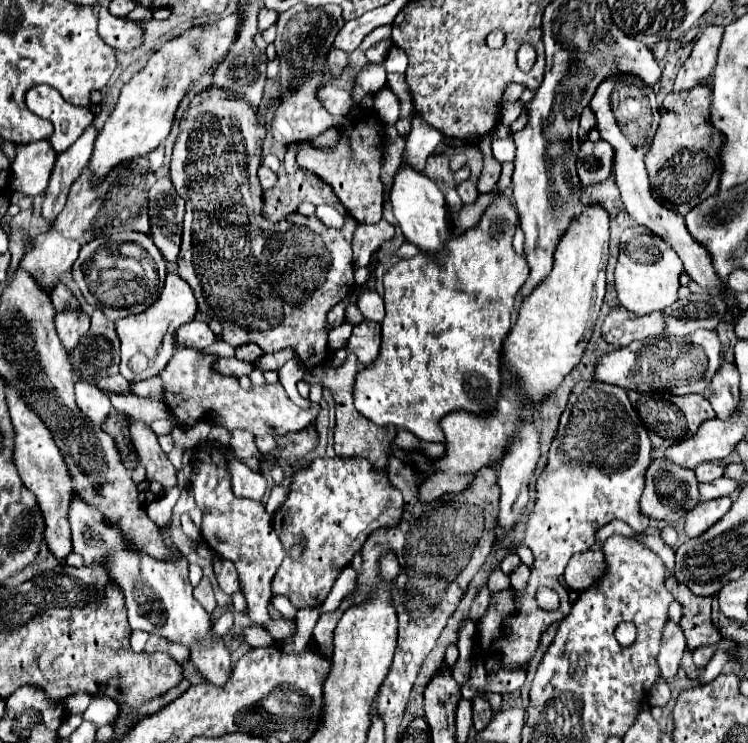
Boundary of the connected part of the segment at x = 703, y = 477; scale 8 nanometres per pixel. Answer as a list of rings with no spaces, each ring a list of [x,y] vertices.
[[[713,461],[711,463],[703,463],[703,465],[699,465],[695,469],[699,483],[711,483],[711,481],[723,477],[723,471],[725,471],[725,465],[719,463],[719,461],[717,463],[713,463]]]

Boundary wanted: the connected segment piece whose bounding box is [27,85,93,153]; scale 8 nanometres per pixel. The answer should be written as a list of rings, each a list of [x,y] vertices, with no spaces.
[[[49,85],[33,87],[27,93],[27,107],[35,115],[47,117],[55,125],[55,131],[49,137],[55,153],[65,153],[93,123],[93,113],[89,109],[79,109],[75,105],[69,105]]]

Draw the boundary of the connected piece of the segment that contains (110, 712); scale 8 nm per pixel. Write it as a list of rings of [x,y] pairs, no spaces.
[[[93,697],[91,705],[87,707],[87,711],[83,713],[85,721],[95,721],[95,725],[103,727],[103,725],[111,725],[115,723],[115,719],[119,717],[119,703],[115,703],[111,697]]]

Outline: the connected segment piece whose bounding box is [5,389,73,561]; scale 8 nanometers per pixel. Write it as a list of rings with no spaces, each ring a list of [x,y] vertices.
[[[5,389],[5,393],[7,393],[11,423],[15,429],[15,449],[13,449],[15,467],[19,471],[23,485],[37,499],[37,507],[45,521],[43,539],[45,539],[51,555],[57,561],[63,561],[71,553],[71,529],[67,525],[67,505],[71,501],[73,485],[71,485],[69,471],[67,471],[63,457],[51,437],[51,431],[43,425],[43,421],[39,421],[39,417],[35,417],[35,413],[31,413],[31,409],[27,409],[25,401],[19,397],[19,393],[15,389]]]

